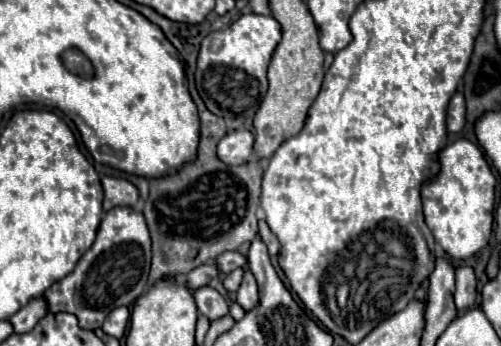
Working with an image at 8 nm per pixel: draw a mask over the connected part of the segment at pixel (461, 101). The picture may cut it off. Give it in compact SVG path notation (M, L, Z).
M457 92L451 102L449 102L449 110L447 110L447 130L451 134L457 134L463 130L467 118L465 118L465 98L461 92Z

